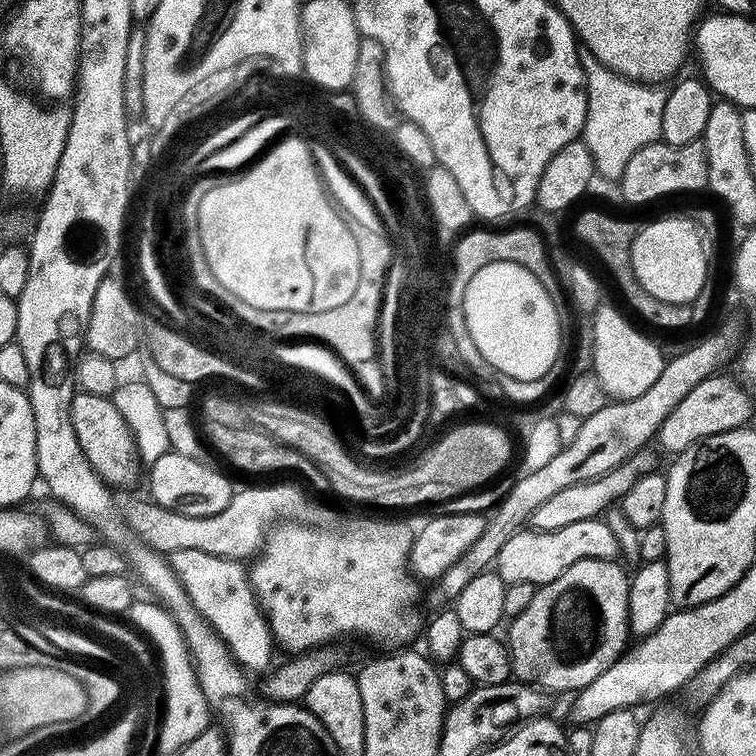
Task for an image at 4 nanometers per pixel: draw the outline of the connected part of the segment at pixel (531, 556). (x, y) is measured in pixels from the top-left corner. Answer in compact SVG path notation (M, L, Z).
M603 519L583 520L582 522L570 522L570 526L562 526L562 530L521 530L515 532L502 546L494 561L494 568L501 579L508 584L514 582L530 582L537 586L554 582L558 574L562 574L574 562L594 558L598 562L611 560L619 553L618 542L614 534Z

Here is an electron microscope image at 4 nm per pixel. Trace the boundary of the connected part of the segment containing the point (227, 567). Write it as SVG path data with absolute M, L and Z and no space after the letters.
M180 548L169 553L168 561L176 572L176 577L183 584L183 589L190 595L191 604L204 616L215 629L217 636L229 648L233 659L241 666L258 672L267 671L272 647L271 628L267 617L259 609L255 592L250 583L247 569L241 561L234 558L216 556L212 552L197 548Z

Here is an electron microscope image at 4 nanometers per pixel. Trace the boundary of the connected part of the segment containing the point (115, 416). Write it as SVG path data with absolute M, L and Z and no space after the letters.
M77 391L72 398L72 421L78 446L86 454L86 462L103 478L109 486L132 484L142 467L142 459L137 452L136 440L126 419L108 396L99 396L84 391Z

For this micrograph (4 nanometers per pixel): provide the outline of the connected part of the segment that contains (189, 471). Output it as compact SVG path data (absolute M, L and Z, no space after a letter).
M169 450L150 464L152 473L148 476L148 488L152 491L151 503L168 508L183 516L216 516L230 502L234 487L216 468L204 460L195 461Z

